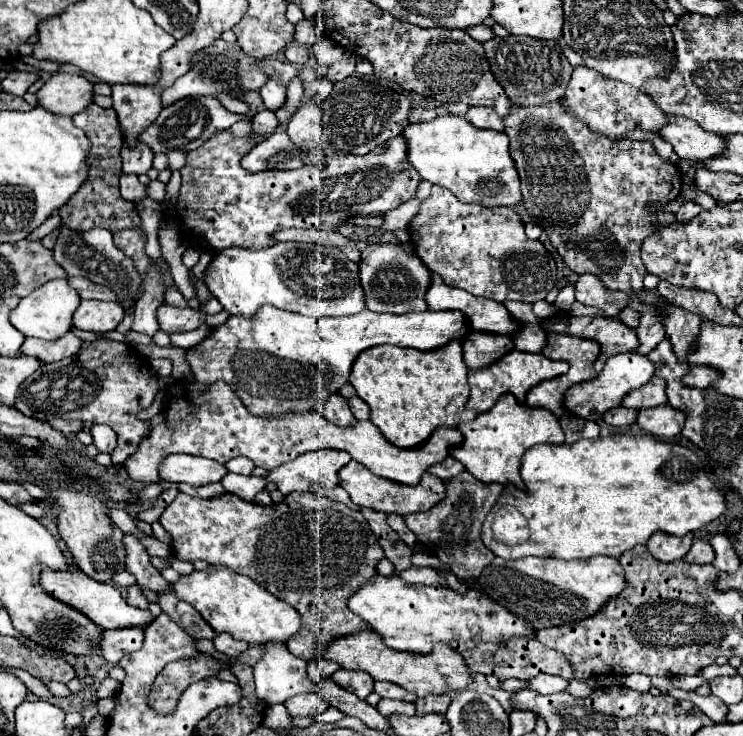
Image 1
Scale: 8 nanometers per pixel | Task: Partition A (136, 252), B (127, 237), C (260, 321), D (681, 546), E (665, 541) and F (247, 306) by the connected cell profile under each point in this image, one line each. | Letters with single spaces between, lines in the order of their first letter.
A B
C
D E
F

